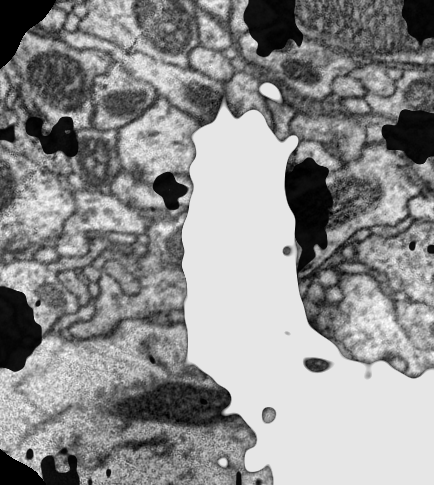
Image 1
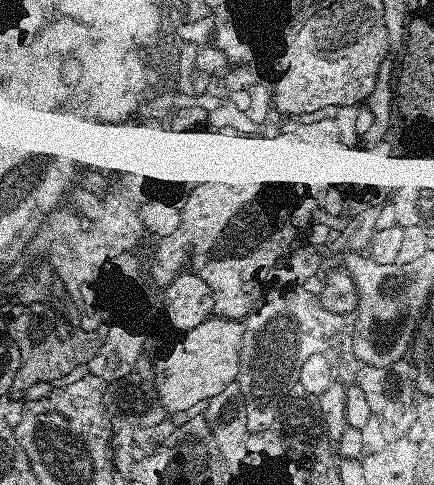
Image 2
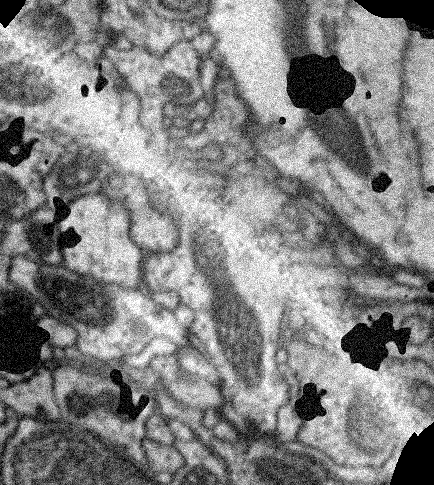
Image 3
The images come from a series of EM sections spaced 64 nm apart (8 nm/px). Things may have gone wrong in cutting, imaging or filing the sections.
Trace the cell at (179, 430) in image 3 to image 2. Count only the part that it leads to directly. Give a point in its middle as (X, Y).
(387, 219)

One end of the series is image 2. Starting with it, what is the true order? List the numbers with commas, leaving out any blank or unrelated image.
2, 3, 1

